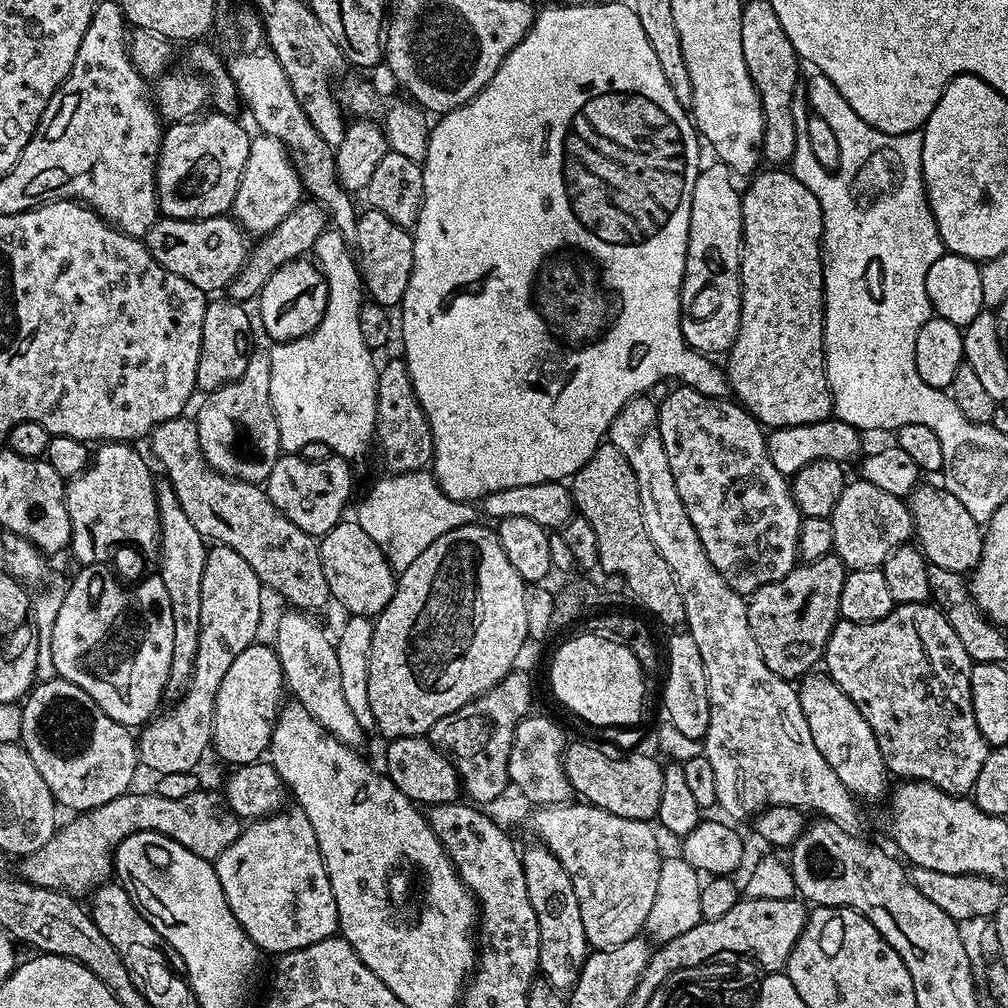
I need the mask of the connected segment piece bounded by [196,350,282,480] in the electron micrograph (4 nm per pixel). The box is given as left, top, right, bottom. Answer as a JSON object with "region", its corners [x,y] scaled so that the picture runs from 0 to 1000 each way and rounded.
{"region":[[[251,348],[246,354],[244,368],[240,371],[240,374],[212,389],[205,390],[200,396],[202,397],[196,411],[194,411],[195,418],[199,421],[197,424],[197,437],[199,441],[210,441],[212,448],[210,452],[212,456],[213,454],[215,456],[213,456],[213,459],[218,461],[223,458],[224,442],[228,441],[236,431],[234,421],[240,421],[252,432],[253,460],[244,458],[238,464],[237,460],[232,458],[227,464],[224,464],[225,469],[241,475],[263,475],[269,462],[280,450],[276,417],[268,399],[268,355],[265,348]]]}

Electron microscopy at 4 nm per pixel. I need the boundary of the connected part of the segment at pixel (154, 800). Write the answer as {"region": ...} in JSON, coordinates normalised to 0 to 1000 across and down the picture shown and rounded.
{"region":[[[128,784],[122,790],[113,792],[101,800],[90,802],[88,806],[72,809],[70,811],[72,813],[68,817],[61,816],[57,820],[56,826],[50,831],[50,835],[46,835],[46,839],[34,843],[29,849],[23,850],[19,854],[19,868],[34,879],[42,879],[55,885],[66,885],[69,889],[79,891],[82,890],[82,885],[90,887],[112,872],[115,841],[126,829],[134,825],[165,827],[181,839],[185,839],[185,843],[196,847],[201,853],[211,855],[238,830],[239,811],[233,810],[228,804],[228,800],[222,797],[221,789],[214,787],[213,790],[210,786],[199,784],[192,788],[185,788],[185,792],[161,792],[151,784],[135,785]]]}

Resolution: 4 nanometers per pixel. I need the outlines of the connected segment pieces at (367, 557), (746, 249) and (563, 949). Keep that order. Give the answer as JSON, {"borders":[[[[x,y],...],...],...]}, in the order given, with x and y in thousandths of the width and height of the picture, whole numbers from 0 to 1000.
{"borders":[[[[341,514],[316,533],[319,569],[323,569],[325,590],[342,603],[342,608],[351,611],[372,613],[393,588],[394,568],[385,561],[381,547],[353,520],[352,515]]],[[[782,169],[755,170],[745,176],[746,184],[737,188],[734,207],[738,213],[738,236],[734,251],[734,322],[725,345],[720,350],[720,372],[725,392],[735,402],[763,426],[786,423],[800,423],[812,420],[826,412],[825,390],[821,387],[821,369],[817,366],[817,260],[815,257],[815,235],[817,233],[817,217],[813,207],[813,197],[804,188],[792,181]]],[[[529,835],[518,845],[522,867],[522,887],[526,887],[526,899],[534,907],[536,928],[536,964],[539,971],[553,982],[565,982],[577,966],[577,958],[585,947],[581,923],[577,923],[577,903],[573,903],[573,887],[569,887],[569,875],[558,859],[558,855],[542,837]]]]}

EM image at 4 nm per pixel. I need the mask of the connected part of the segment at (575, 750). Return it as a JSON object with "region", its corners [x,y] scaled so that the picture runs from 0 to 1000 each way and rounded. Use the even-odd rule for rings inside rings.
{"region":[[[571,734],[560,743],[560,763],[562,772],[567,780],[568,787],[576,795],[588,798],[591,802],[605,804],[613,812],[630,813],[651,813],[653,796],[657,796],[656,755],[642,750],[639,746],[623,746],[620,750],[606,750],[599,742],[591,738],[582,738]]]}

